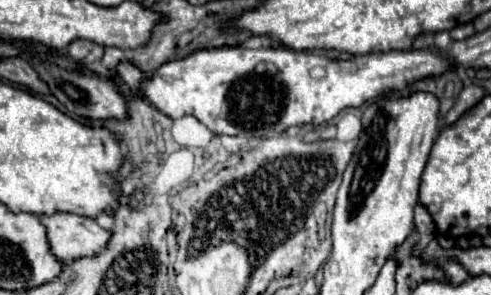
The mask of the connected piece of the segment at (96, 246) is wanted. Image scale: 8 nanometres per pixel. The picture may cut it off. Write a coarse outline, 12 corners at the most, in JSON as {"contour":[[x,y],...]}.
{"contour":[[74,213],[40,215],[58,261],[94,255],[110,233]]}

